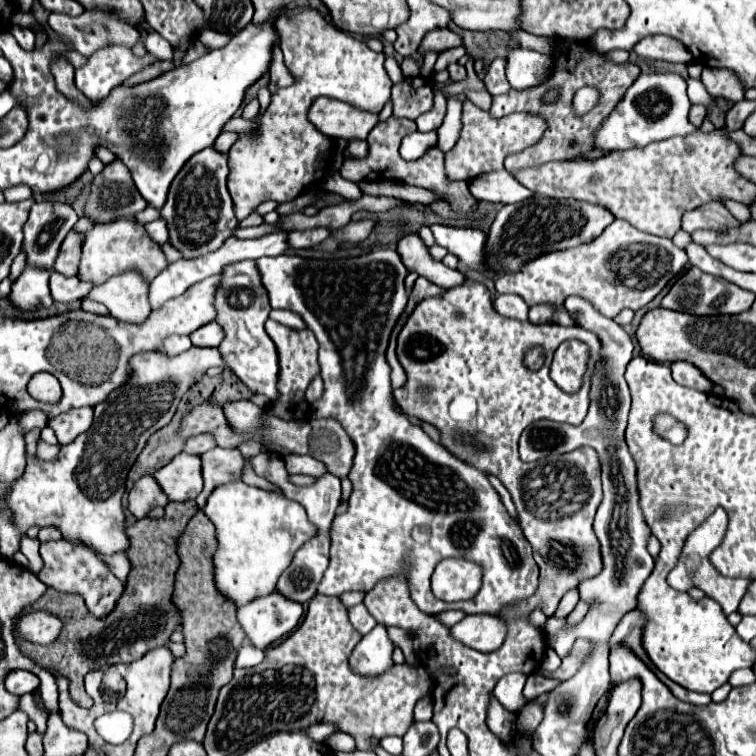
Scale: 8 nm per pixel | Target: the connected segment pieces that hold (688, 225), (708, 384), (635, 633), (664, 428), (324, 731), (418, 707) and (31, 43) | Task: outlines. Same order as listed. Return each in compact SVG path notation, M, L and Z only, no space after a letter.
M708 202L696 212L686 212L682 218L682 230L694 232L694 230L716 230L722 232L724 228L736 228L740 224L728 208L722 206L722 202Z
M672 362L672 378L686 386L686 388L694 388L700 392L712 392L714 384L712 380L708 380L702 372L698 372L698 368L692 368L692 364L684 364L684 362Z
M640 610L628 612L628 614L620 620L620 624L616 626L616 630L614 630L612 638L610 638L610 646L624 642L624 644L628 644L628 646L638 654L638 658L644 658L644 660L652 666L652 662L648 660L648 656L642 654L642 650L644 650L644 646L642 646L644 622L646 622L646 620L644 620L644 614L642 614Z
M660 414L660 416L656 416L656 434L666 438L672 444L682 444L686 440L686 436L688 436L688 430L674 416Z
M314 724L308 728L308 734L316 740L316 742L324 742L328 740L328 736L336 734L340 728L336 728L336 724Z
M430 698L418 700L414 708L414 720L419 722L420 720L430 720L430 718L432 718L432 702L430 702Z
M18 25L11 26L10 31L21 48L26 51L34 50L36 37L33 31Z

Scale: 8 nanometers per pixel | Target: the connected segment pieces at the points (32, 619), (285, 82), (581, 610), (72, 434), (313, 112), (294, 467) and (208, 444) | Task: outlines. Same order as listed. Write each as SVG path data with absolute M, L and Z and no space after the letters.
M44 610L28 612L20 616L16 622L18 636L40 646L52 644L58 638L60 630L62 630L62 622L54 614L44 612Z
M278 42L272 51L272 68L270 68L270 84L268 90L274 94L276 90L280 90L284 86L290 86L292 82L294 82L294 78L290 76L290 72L284 66L280 42Z
M580 602L580 604L572 610L572 614L566 618L566 624L568 624L568 626L576 626L576 624L586 616L586 612L588 612L588 606L586 606L584 602Z
M72 408L70 412L48 420L48 426L56 432L60 444L70 444L78 434L92 426L92 408Z
M318 98L308 114L310 122L328 138L360 138L366 140L368 132L378 124L378 114L364 112L340 100Z
M290 454L284 458L288 474L308 474L308 476L322 476L326 472L326 466L320 464L312 456L296 456Z
M200 434L200 436L194 436L194 438L188 438L186 440L184 452L186 454L198 454L200 456L202 452L206 452L206 450L210 450L214 446L216 446L216 442L214 442L214 438L210 434Z

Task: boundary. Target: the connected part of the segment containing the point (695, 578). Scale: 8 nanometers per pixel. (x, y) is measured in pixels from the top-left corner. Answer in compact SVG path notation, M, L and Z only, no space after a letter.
M716 508L714 514L710 514L710 516L686 538L682 556L680 556L680 560L678 560L678 566L668 574L668 584L670 584L672 588L676 588L676 590L682 590L682 592L690 590L692 586L704 590L706 596L714 598L714 600L722 606L724 614L728 616L728 614L732 614L732 612L738 608L742 596L746 594L746 588L750 586L750 580L722 576L722 574L718 574L718 572L714 570L714 566L710 564L710 558L708 558L708 556L710 556L710 552L722 542L724 532L726 532L726 526L728 526L728 516L726 516L726 512L724 512L722 508Z

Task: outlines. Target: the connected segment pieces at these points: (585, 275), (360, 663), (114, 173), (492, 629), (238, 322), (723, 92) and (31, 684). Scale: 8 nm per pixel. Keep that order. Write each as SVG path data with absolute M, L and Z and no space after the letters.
M614 220L606 232L596 240L544 254L520 268L516 274L504 274L496 280L498 294L518 294L528 306L550 304L554 306L552 322L560 326L572 326L572 318L564 308L568 296L580 296L594 304L594 308L608 318L614 318L620 310L640 310L646 306L680 270L684 270L688 256L684 250L674 248L668 238L658 238L630 226L626 220Z
M378 624L374 630L370 630L366 636L362 636L362 640L356 644L356 648L348 660L350 668L362 676L384 674L384 672L388 672L388 668L394 666L394 662L392 662L394 648L396 646L388 638L386 628Z
M114 160L94 178L84 212L96 224L106 224L120 218L134 218L146 206L148 202L136 190L130 170L120 160Z
M488 614L478 616L464 616L458 624L454 624L450 630L450 636L468 648L492 652L500 644L504 644L506 638L506 622Z
M244 260L224 268L224 278L220 282L220 290L216 294L216 322L224 328L226 336L218 346L220 356L254 394L264 394L268 400L274 400L276 380L278 380L278 354L276 346L264 330L264 322L270 314L268 292L264 292L264 284L260 280L260 272L256 272L256 260Z
M704 66L700 80L706 86L707 92L710 92L714 98L724 96L732 102L740 102L744 100L744 86L732 74L734 72L728 72L725 68Z
M12 670L12 672L6 676L4 686L6 686L6 690L8 690L10 694L22 696L22 694L34 692L34 690L40 686L40 680L38 680L36 674L28 672L28 670Z

